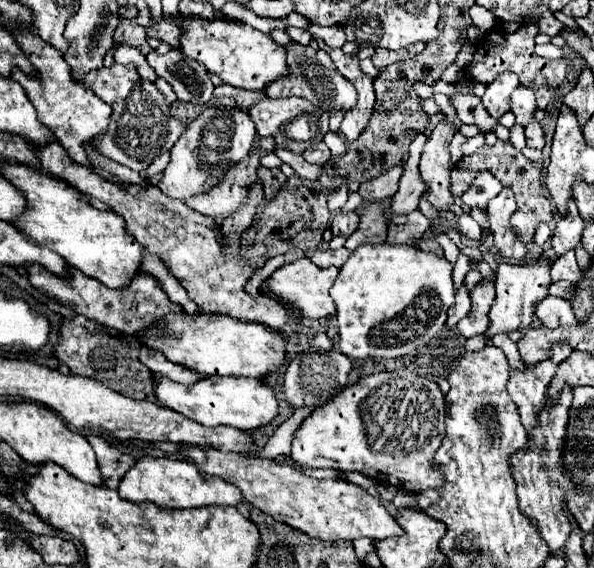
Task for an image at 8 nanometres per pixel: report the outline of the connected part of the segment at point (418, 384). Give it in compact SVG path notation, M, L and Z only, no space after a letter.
M406 367L392 373L376 373L370 377L362 377L358 383L346 387L326 405L314 409L300 423L292 439L292 461L304 469L332 467L342 473L358 471L408 493L438 489L438 485L442 485L442 473L438 473L430 465L430 453L438 449L442 433L446 429L444 405L446 403L440 387L434 381L416 375L414 371L408 371Z

